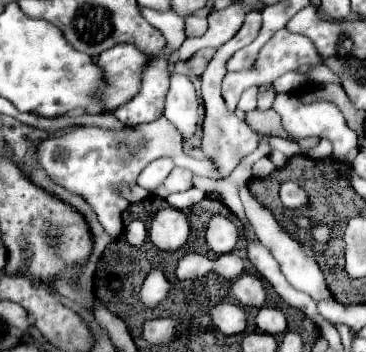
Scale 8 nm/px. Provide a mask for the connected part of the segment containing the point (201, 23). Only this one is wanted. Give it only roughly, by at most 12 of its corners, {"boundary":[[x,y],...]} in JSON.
{"boundary":[[189,16],[186,37],[201,37],[208,29],[206,18]]}

